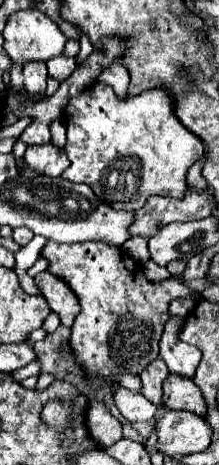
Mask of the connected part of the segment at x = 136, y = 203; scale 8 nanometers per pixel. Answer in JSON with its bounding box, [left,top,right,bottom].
[61,83,203,209]

